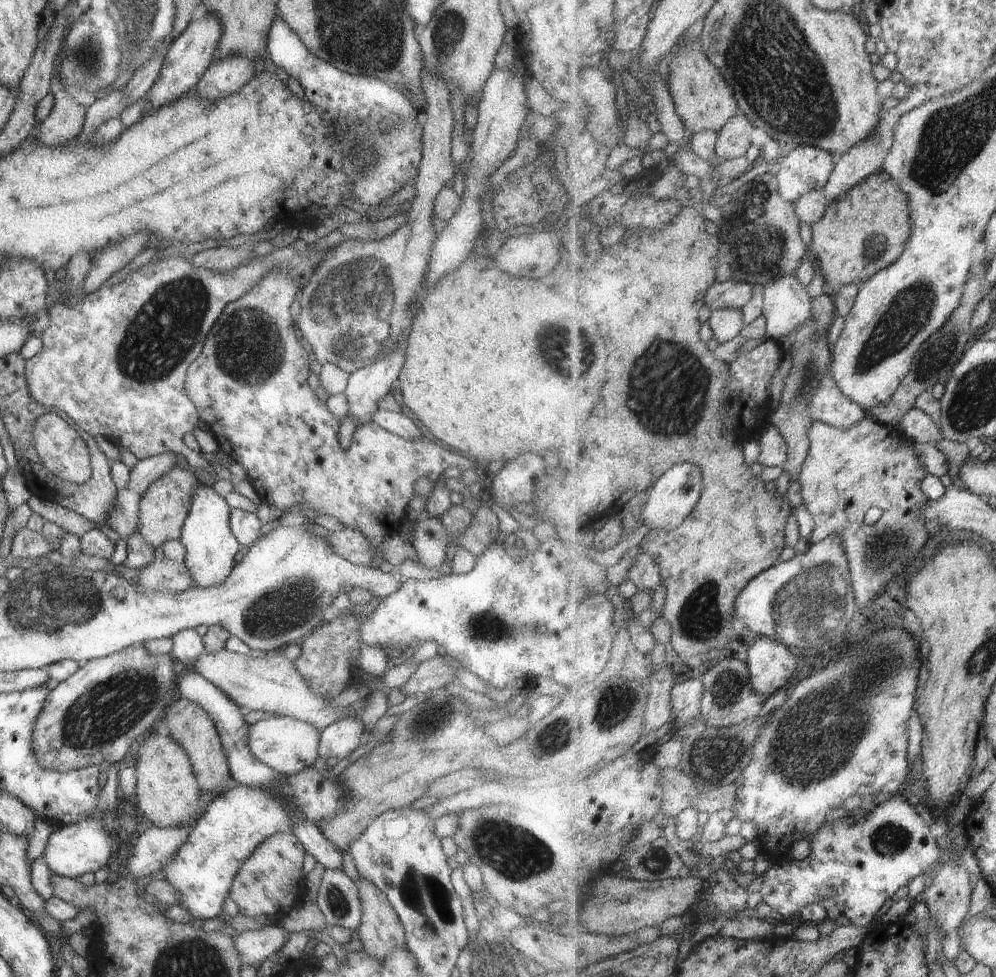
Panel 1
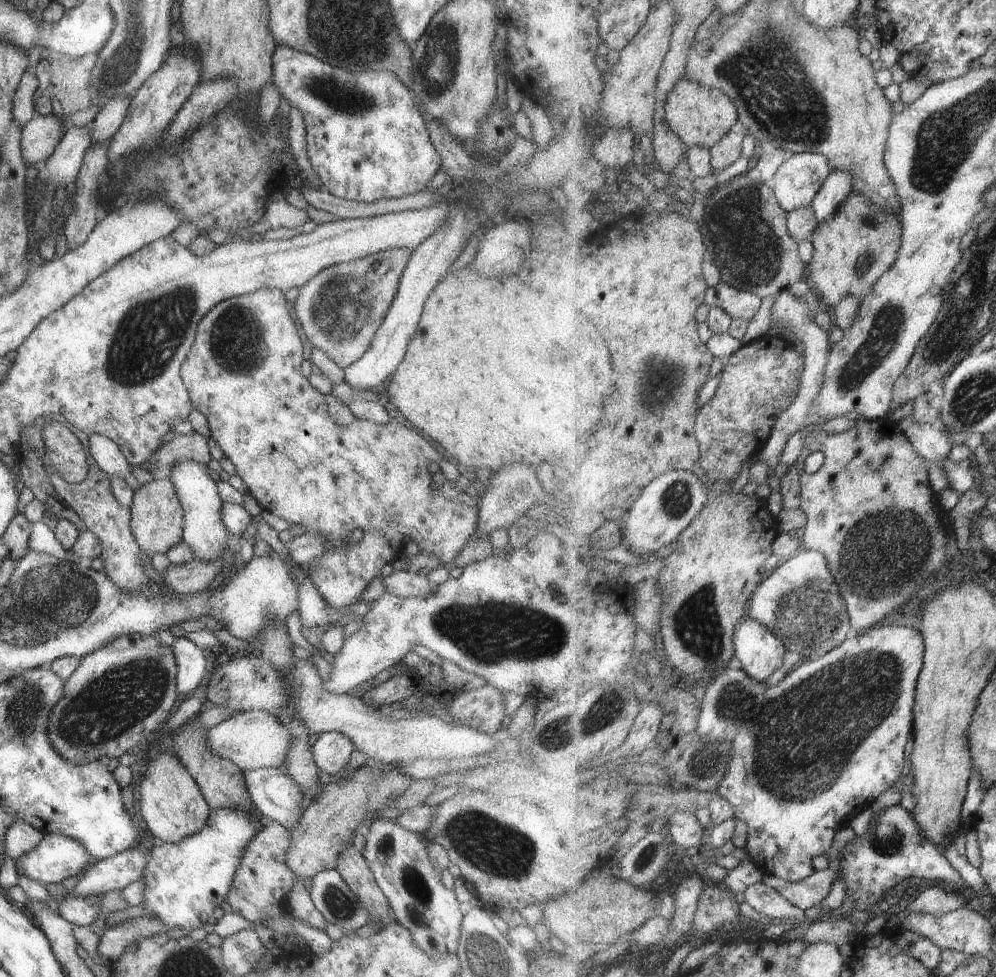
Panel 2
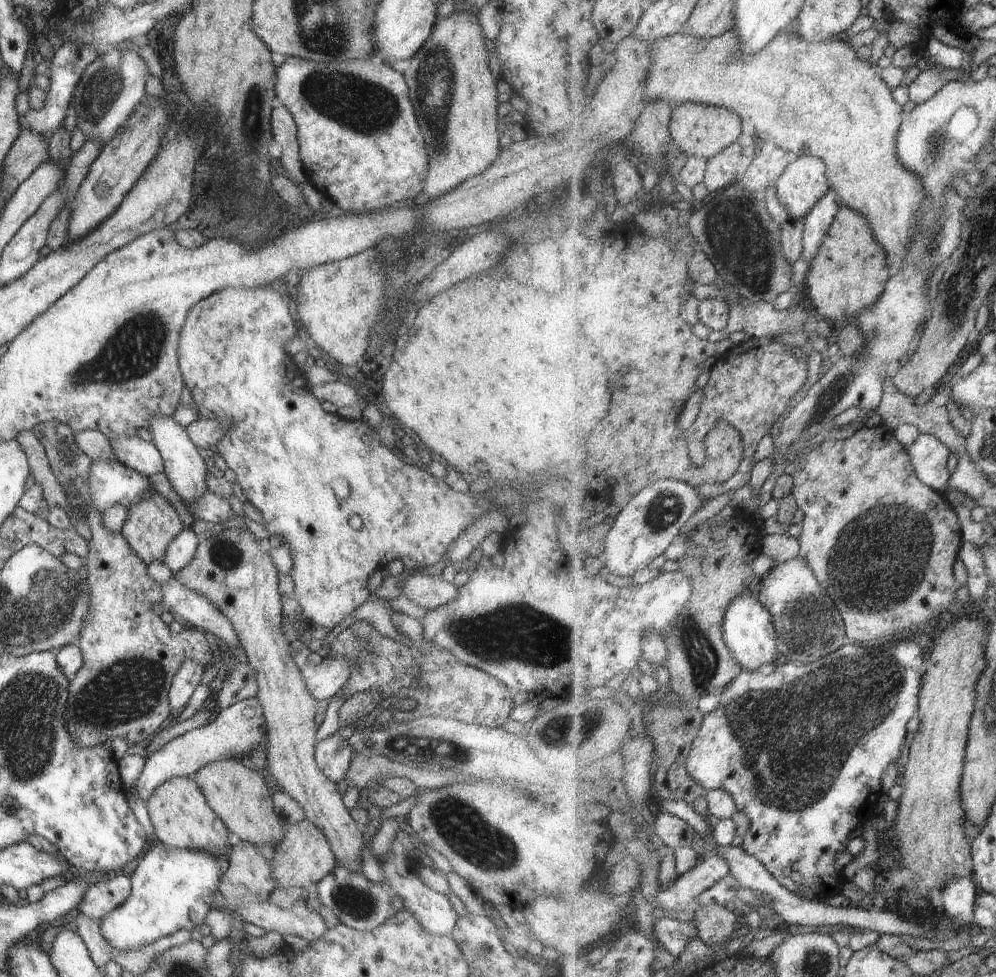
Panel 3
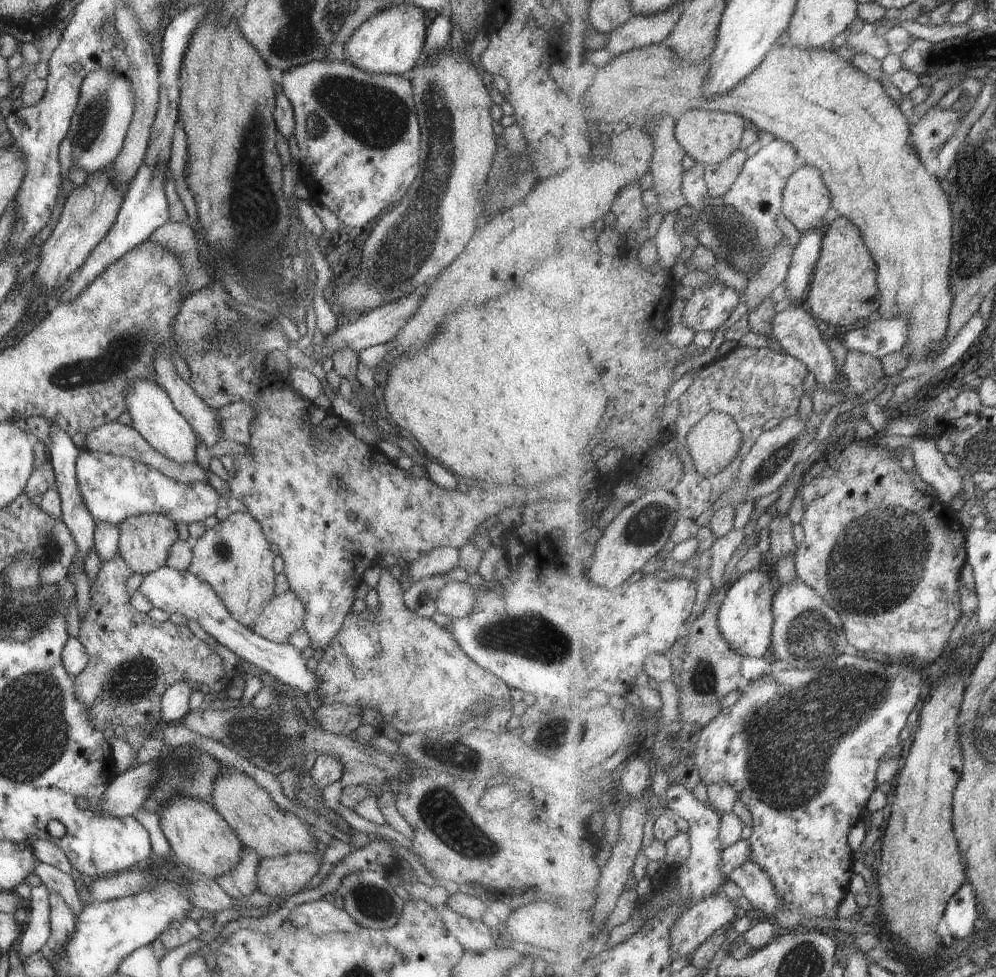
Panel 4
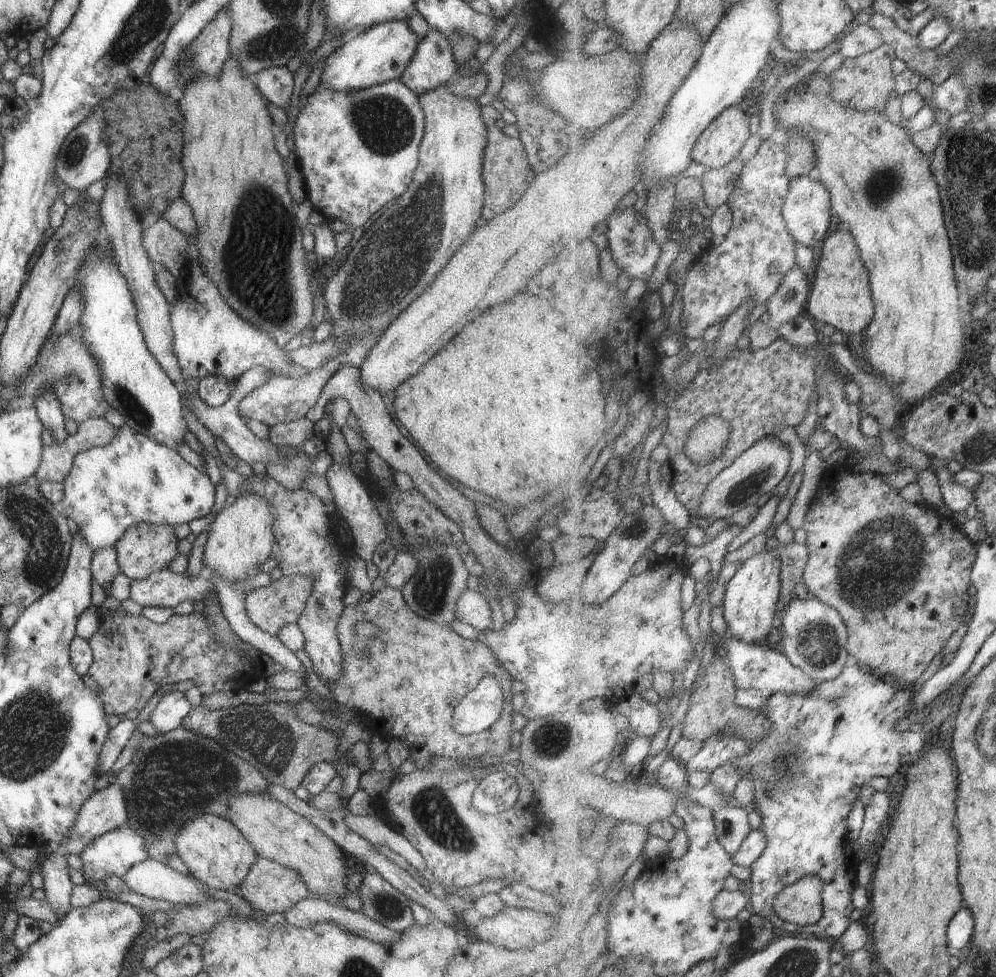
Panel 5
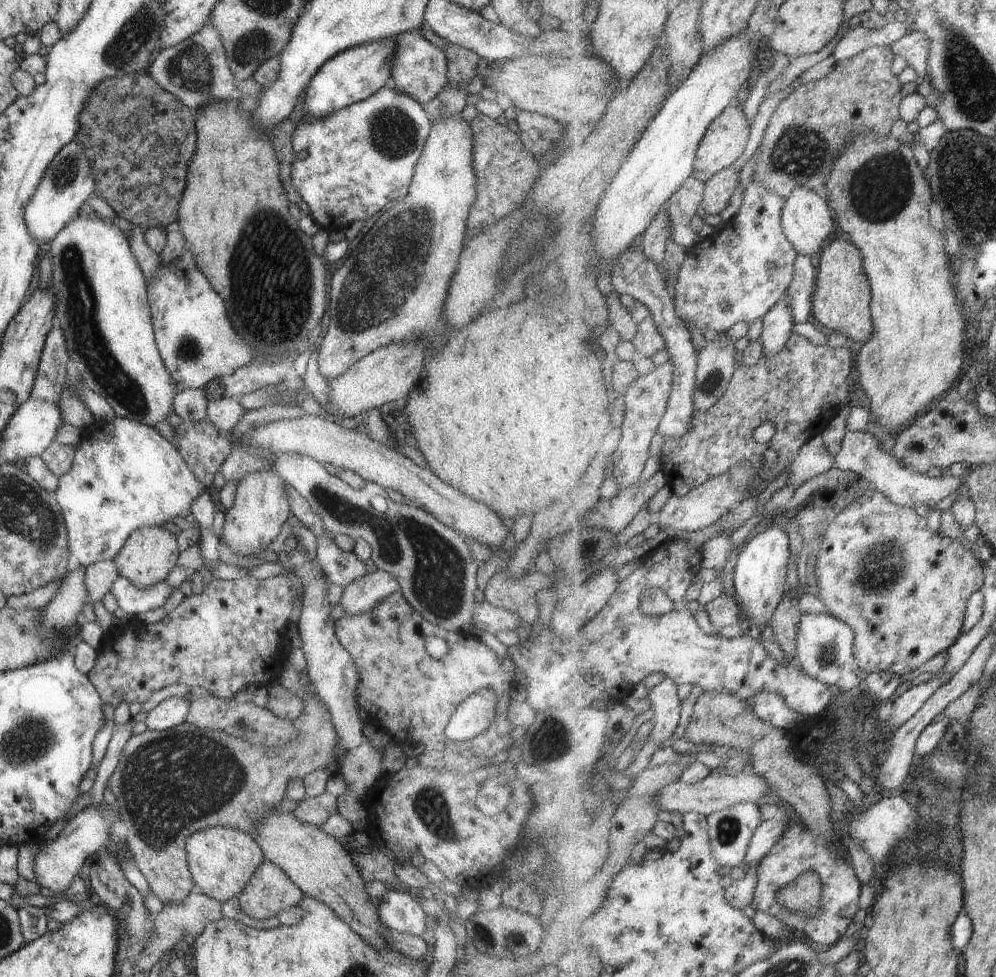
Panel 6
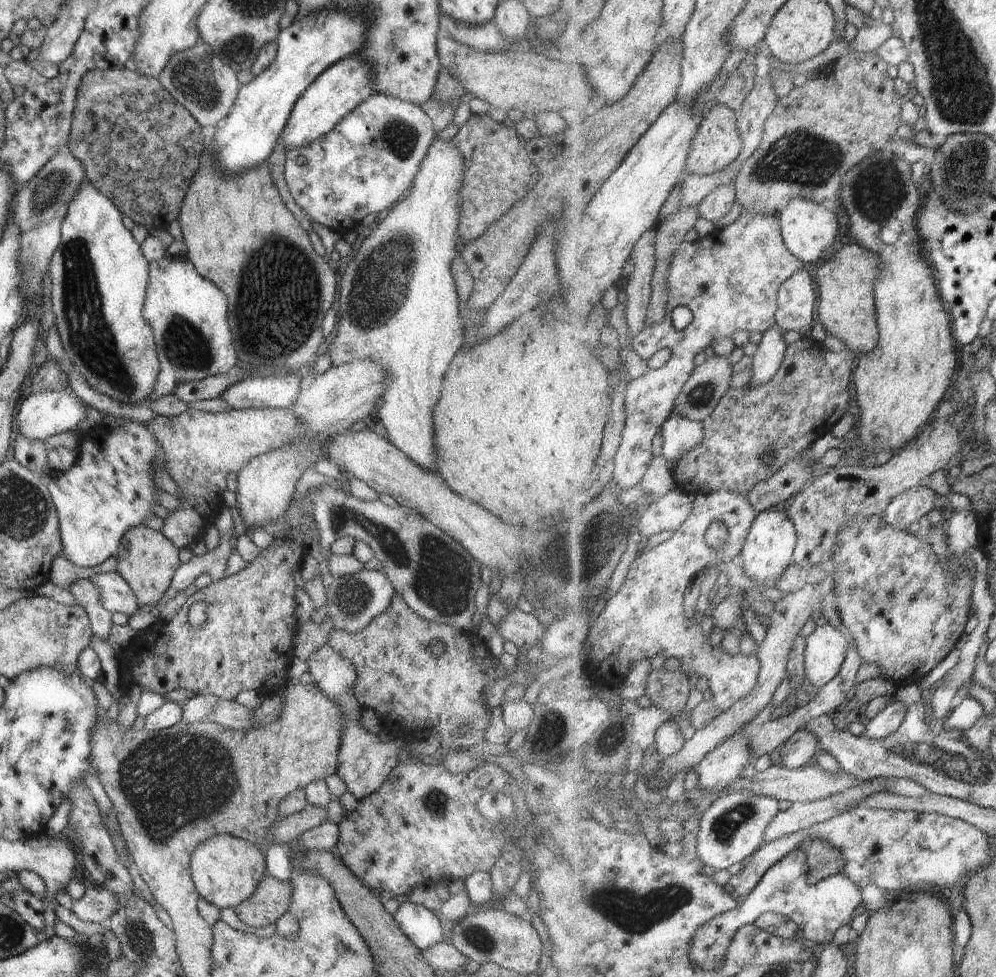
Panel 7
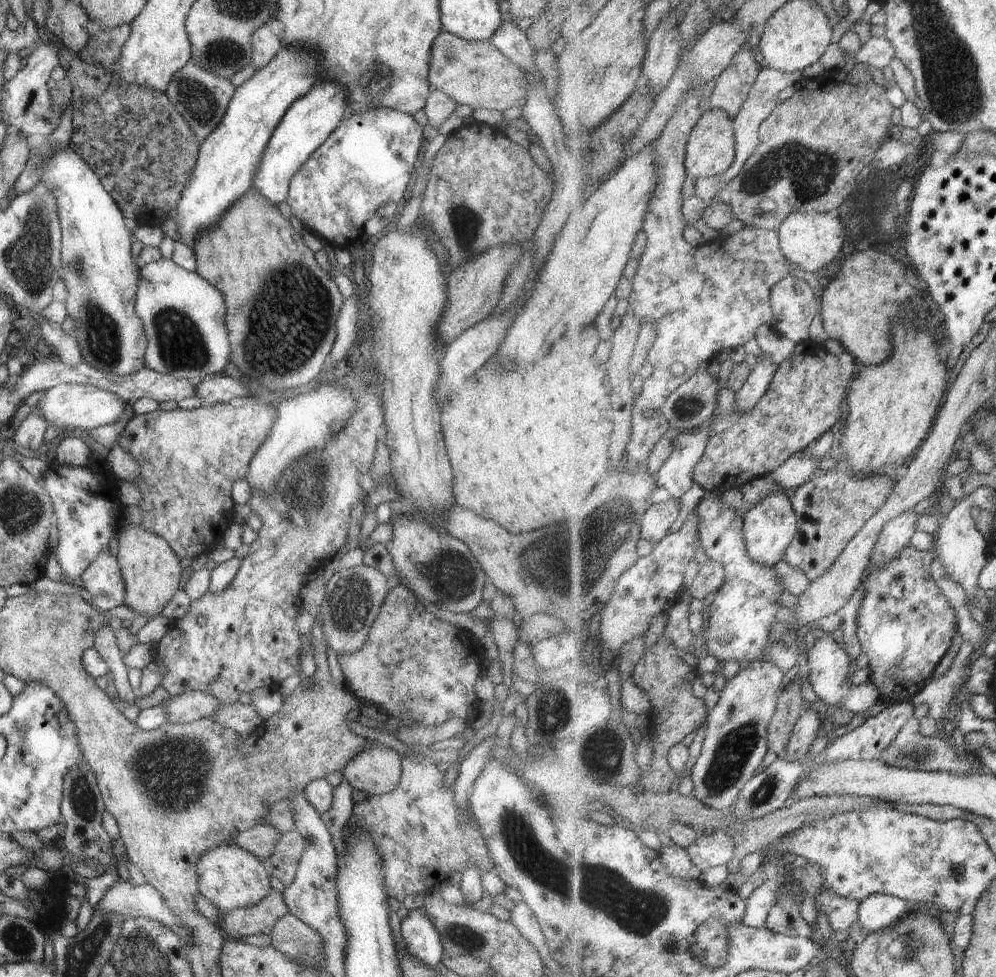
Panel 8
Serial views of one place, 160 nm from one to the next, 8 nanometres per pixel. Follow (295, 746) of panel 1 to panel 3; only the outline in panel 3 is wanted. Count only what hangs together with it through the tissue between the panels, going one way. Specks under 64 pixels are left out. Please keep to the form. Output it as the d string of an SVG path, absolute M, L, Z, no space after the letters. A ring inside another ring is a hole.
M254 696L234 703L228 708L218 710L218 716L201 728L185 732L173 740L163 744L159 750L146 755L143 769L139 772L137 780L129 788L129 794L135 794L137 800L147 801L157 786L171 778L193 777L195 772L212 761L231 759L232 757L246 756L255 750L265 726L261 706Z

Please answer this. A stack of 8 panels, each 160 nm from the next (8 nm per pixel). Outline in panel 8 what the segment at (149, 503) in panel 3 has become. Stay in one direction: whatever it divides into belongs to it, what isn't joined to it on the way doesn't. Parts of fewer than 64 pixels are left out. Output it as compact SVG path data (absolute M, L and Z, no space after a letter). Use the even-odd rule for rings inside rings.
M141 525L120 527L113 544L113 553L122 576L125 594L122 604L130 608L135 616L157 616L175 590L180 588L178 556L158 534L150 533Z

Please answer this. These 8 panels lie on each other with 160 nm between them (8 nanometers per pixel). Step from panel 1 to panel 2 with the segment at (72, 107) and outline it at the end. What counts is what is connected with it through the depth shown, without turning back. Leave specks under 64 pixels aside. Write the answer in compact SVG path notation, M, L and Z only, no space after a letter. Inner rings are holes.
M57 110L49 115L39 115L20 127L19 152L27 166L38 168L49 158L55 146L61 141L65 128L57 118Z

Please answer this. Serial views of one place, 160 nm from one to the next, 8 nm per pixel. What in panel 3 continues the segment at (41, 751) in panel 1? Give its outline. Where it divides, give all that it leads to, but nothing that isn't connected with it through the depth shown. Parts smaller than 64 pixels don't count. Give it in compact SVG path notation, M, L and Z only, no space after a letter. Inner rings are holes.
M44 421L35 424L31 432L43 446L51 473L55 476L59 485L67 490L67 486L77 490L77 496L87 504L85 518L91 538L88 542L87 552L87 578L83 585L89 588L89 606L85 620L81 624L77 634L76 646L81 650L82 666L75 672L73 679L68 682L67 703L63 716L65 716L65 728L67 734L75 740L77 746L96 746L120 736L128 744L146 743L159 732L159 726L169 716L170 710L167 702L168 689L170 688L175 672L181 666L181 662L191 660L197 662L201 668L212 670L214 659L209 644L205 640L202 631L194 627L184 625L177 634L171 633L167 624L156 616L150 603L153 596L160 590L160 584L147 578L145 564L129 550L125 538L120 532L109 532L101 526L101 514L91 506L89 492L87 492L87 468L91 460L77 448L74 433L69 426L56 421ZM59 444L65 444L65 448L71 454L71 462L66 462L59 450Z

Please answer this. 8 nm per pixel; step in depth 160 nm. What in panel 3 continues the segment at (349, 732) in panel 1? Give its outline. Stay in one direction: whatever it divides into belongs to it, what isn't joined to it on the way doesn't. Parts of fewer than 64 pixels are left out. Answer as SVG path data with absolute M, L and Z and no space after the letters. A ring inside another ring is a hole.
M334 733L314 746L314 762L317 768L333 783L340 782L345 777L352 757L353 751L348 742Z

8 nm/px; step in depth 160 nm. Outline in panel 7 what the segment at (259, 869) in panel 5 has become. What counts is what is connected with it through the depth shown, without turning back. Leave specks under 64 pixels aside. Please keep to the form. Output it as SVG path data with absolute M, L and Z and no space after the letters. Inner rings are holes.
M265 874L256 884L253 894L234 906L237 918L246 927L261 928L274 923L288 911L292 893L290 881Z

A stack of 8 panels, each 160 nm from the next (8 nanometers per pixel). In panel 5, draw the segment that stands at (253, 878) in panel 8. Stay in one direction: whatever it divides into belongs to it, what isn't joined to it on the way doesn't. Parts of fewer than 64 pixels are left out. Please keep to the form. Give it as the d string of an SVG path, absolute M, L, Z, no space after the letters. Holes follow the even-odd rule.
M203 813L185 821L176 832L176 835L172 836L172 841L176 848L176 855L187 867L188 874L205 883L210 889L228 891L231 887L237 888L253 862L254 850L251 845L243 838L237 828L231 824L231 821L219 815Z

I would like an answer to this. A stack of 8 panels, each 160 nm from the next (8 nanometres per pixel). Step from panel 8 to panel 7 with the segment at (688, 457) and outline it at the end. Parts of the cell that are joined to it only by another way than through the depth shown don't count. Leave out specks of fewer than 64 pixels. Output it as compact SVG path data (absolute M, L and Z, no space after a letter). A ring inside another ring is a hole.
M671 413L662 426L663 454L671 464L687 451L696 449L706 438L706 425L683 416Z

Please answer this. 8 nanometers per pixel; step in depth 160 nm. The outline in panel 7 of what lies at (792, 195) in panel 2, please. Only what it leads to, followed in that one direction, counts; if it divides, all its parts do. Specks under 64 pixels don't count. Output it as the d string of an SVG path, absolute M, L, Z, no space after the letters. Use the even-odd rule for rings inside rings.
M795 197L780 214L782 235L788 249L805 264L821 262L825 256L829 256L831 246L835 244L835 238L839 234L839 220L833 209L827 210L821 203Z

